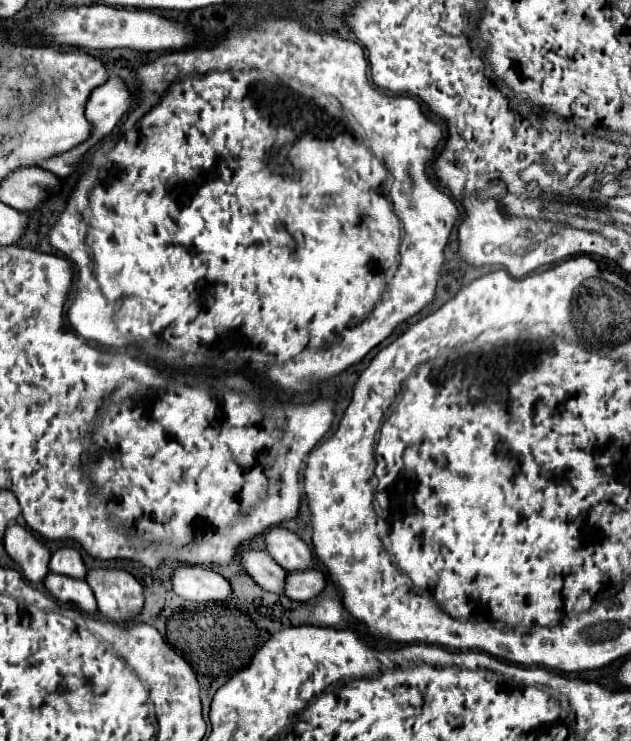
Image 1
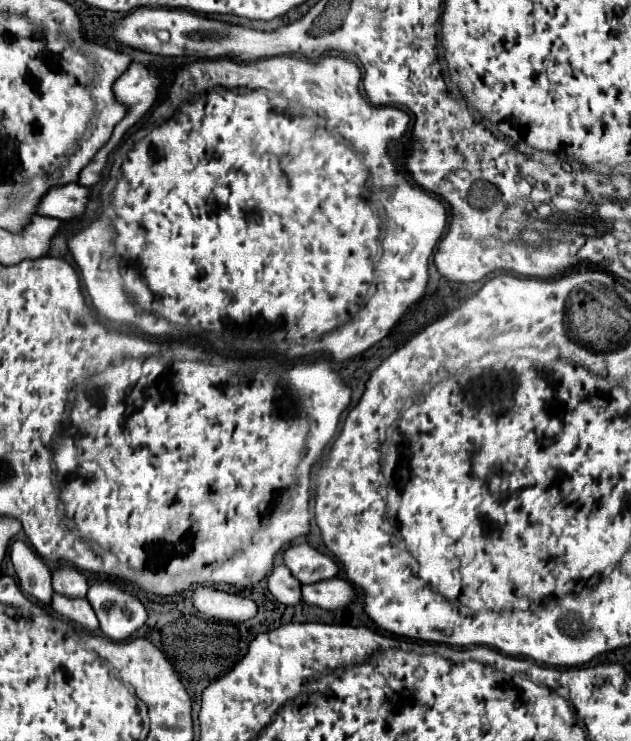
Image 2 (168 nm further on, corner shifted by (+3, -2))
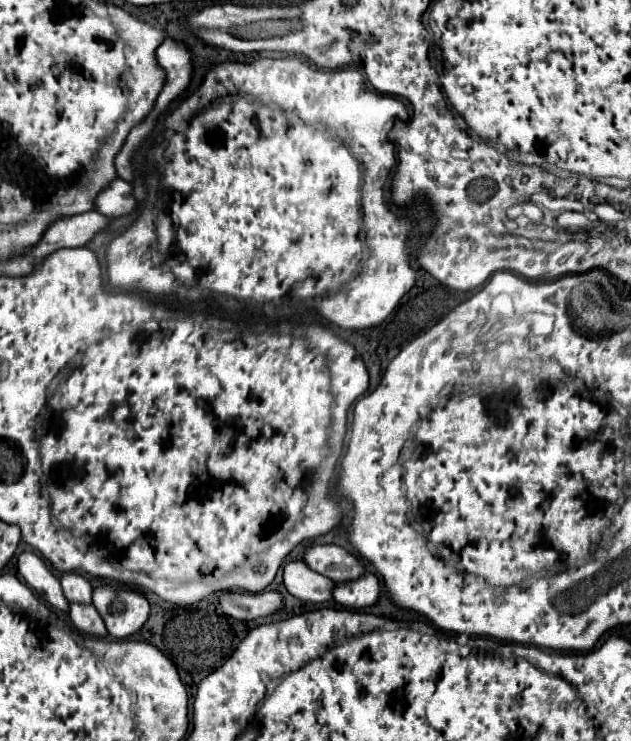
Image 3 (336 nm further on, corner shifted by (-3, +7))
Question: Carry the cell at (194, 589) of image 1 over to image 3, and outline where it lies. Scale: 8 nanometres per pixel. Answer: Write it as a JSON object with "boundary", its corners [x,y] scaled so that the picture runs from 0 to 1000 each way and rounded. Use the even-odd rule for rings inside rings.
{"boundary":[[[441,798],[415,800],[352,800],[349,819],[355,830],[377,838],[403,838],[409,833],[434,830],[447,822],[450,806]]]}

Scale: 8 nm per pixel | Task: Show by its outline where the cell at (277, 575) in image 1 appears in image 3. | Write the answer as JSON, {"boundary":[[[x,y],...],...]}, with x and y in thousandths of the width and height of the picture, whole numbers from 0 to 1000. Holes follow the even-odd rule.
{"boundary":[[[460,757],[450,765],[450,789],[460,803],[488,814],[517,814],[526,808],[529,787],[494,771],[482,757]]]}

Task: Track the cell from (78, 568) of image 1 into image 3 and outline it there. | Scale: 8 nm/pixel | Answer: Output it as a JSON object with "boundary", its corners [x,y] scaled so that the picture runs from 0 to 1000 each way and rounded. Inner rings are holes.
{"boundary":[[[101,773],[95,779],[95,787],[101,795],[101,806],[111,814],[130,814],[130,816],[146,814],[146,792],[127,773]]]}

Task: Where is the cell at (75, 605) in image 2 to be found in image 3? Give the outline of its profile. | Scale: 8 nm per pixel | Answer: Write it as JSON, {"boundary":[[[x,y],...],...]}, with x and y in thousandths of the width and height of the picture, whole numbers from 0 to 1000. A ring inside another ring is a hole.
{"boundary":[[[111,816],[111,835],[117,841],[117,846],[136,857],[146,860],[171,860],[171,852],[165,846],[162,833],[155,830],[152,819],[124,819],[124,816]]]}

